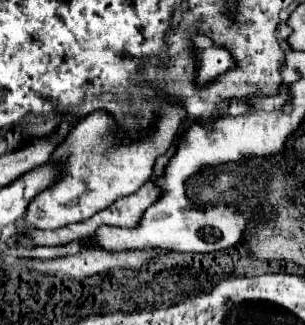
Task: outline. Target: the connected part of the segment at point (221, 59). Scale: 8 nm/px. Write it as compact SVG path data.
M212 44L210 48L192 48L192 54L196 56L196 84L210 84L216 76L222 76L224 72L236 68L236 60L232 60L232 54L226 52L224 46Z

